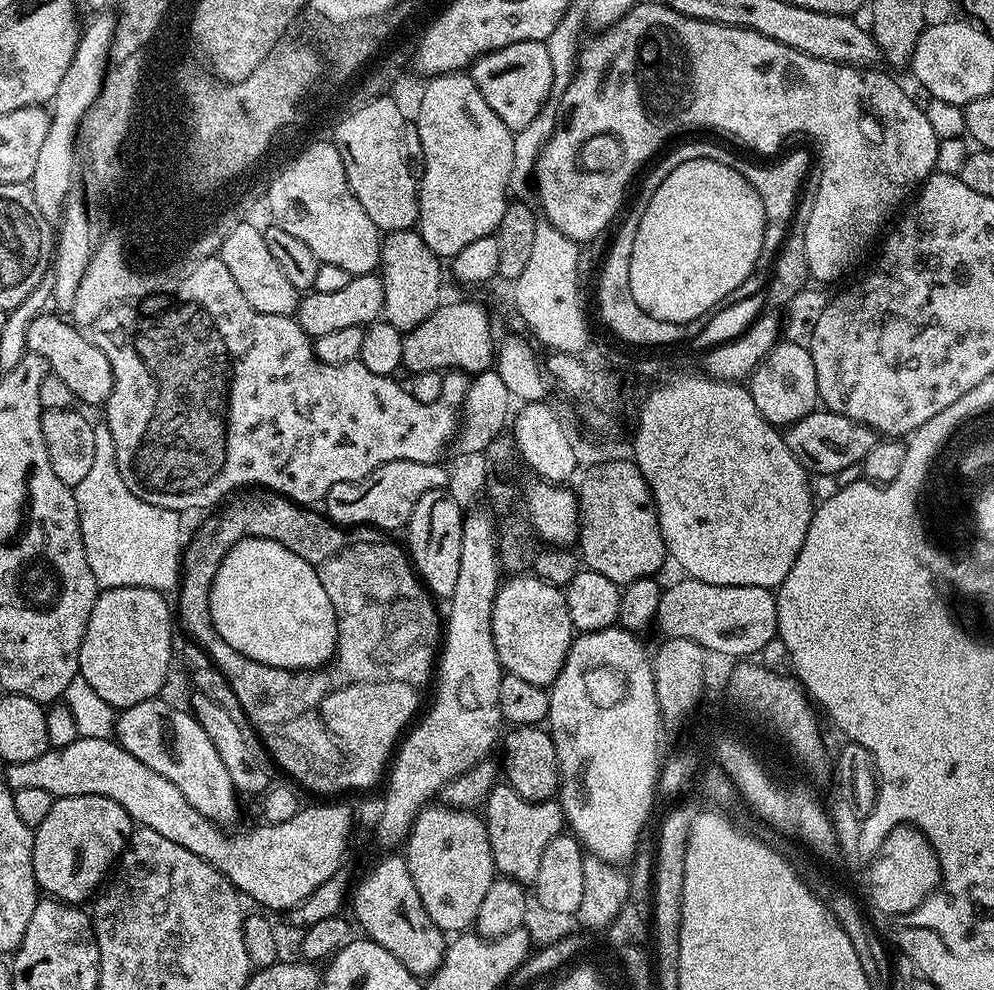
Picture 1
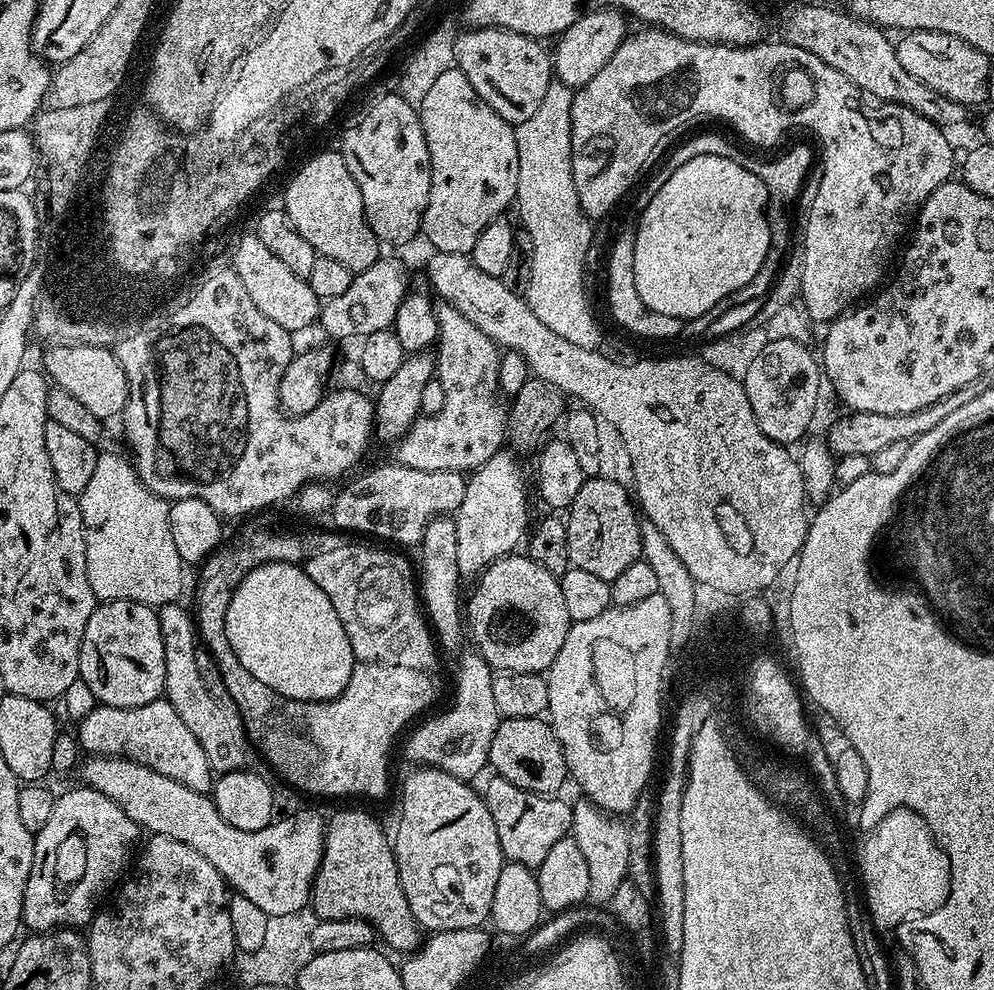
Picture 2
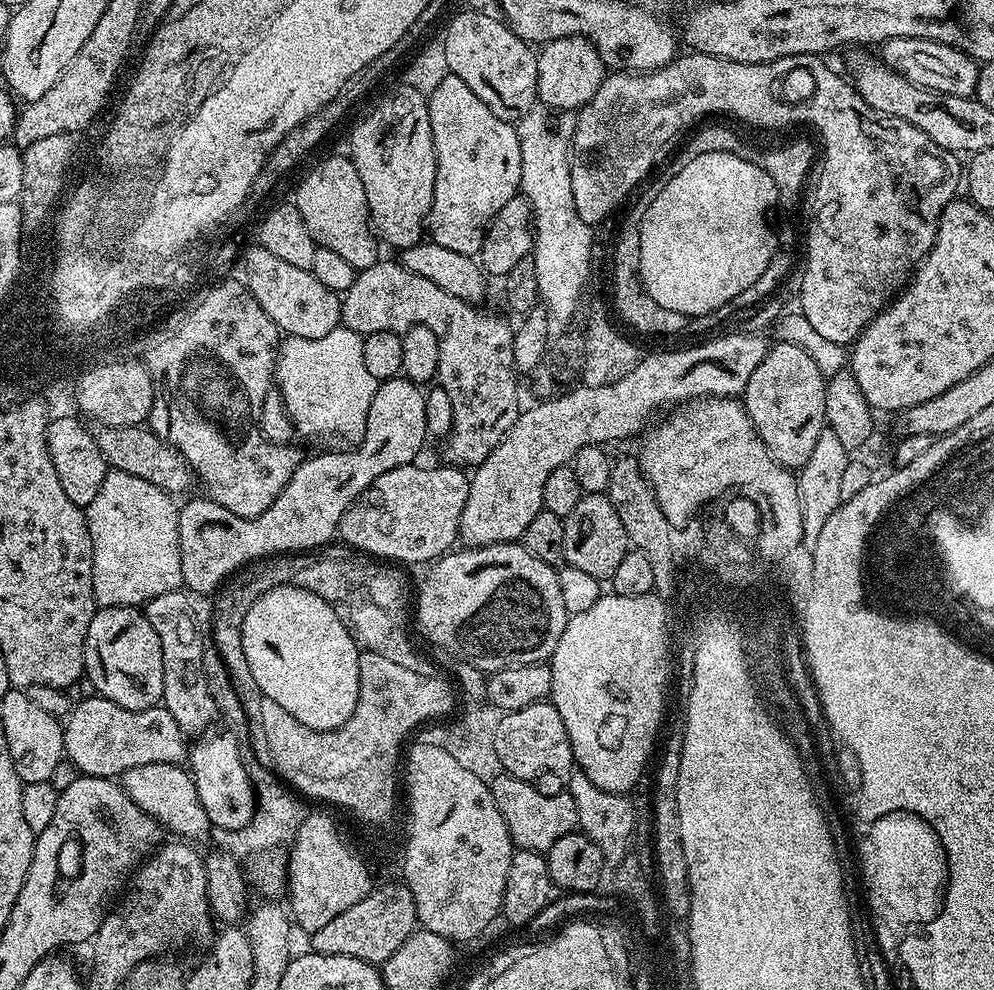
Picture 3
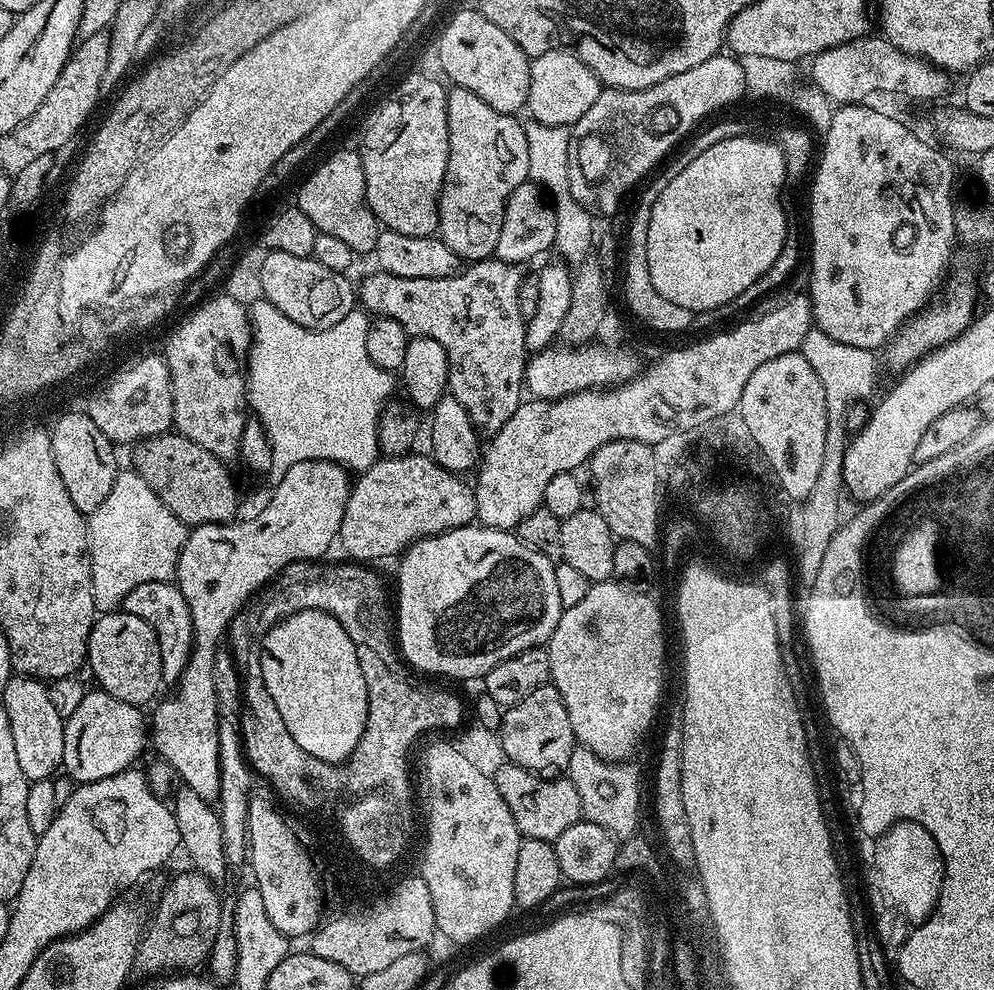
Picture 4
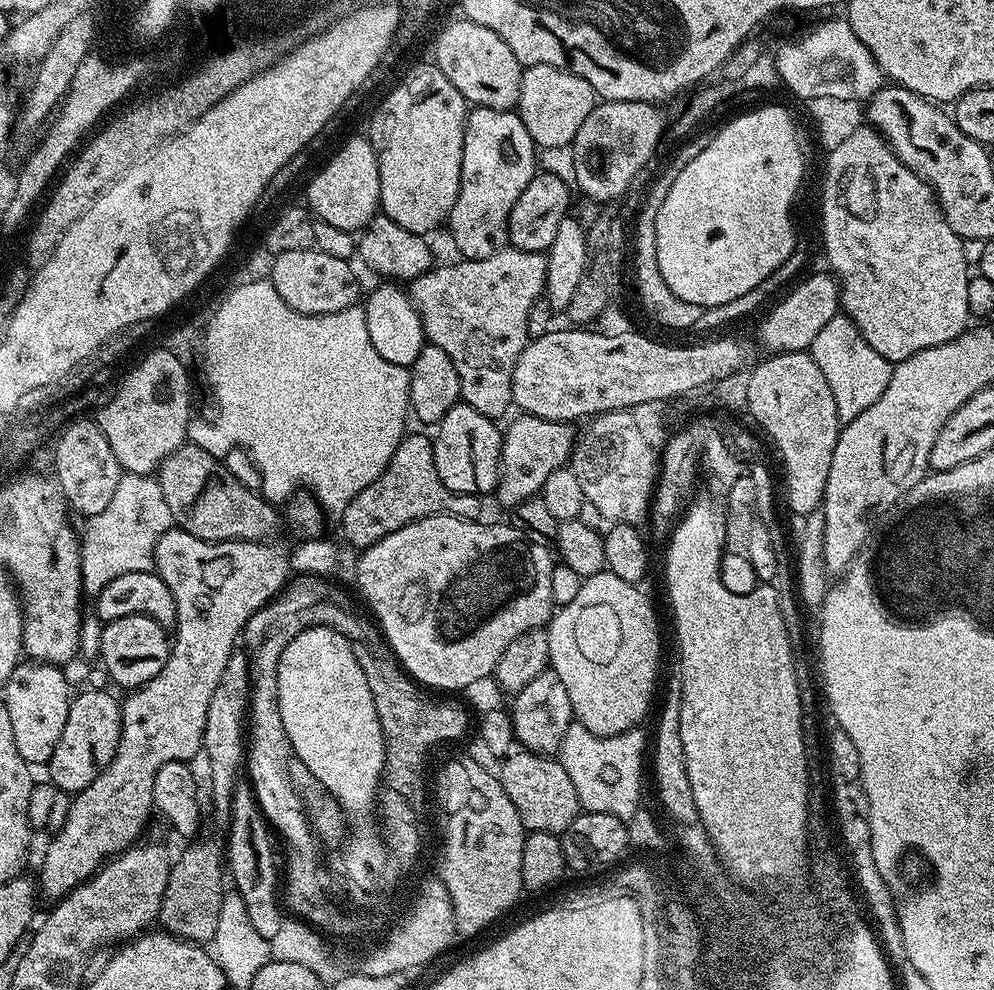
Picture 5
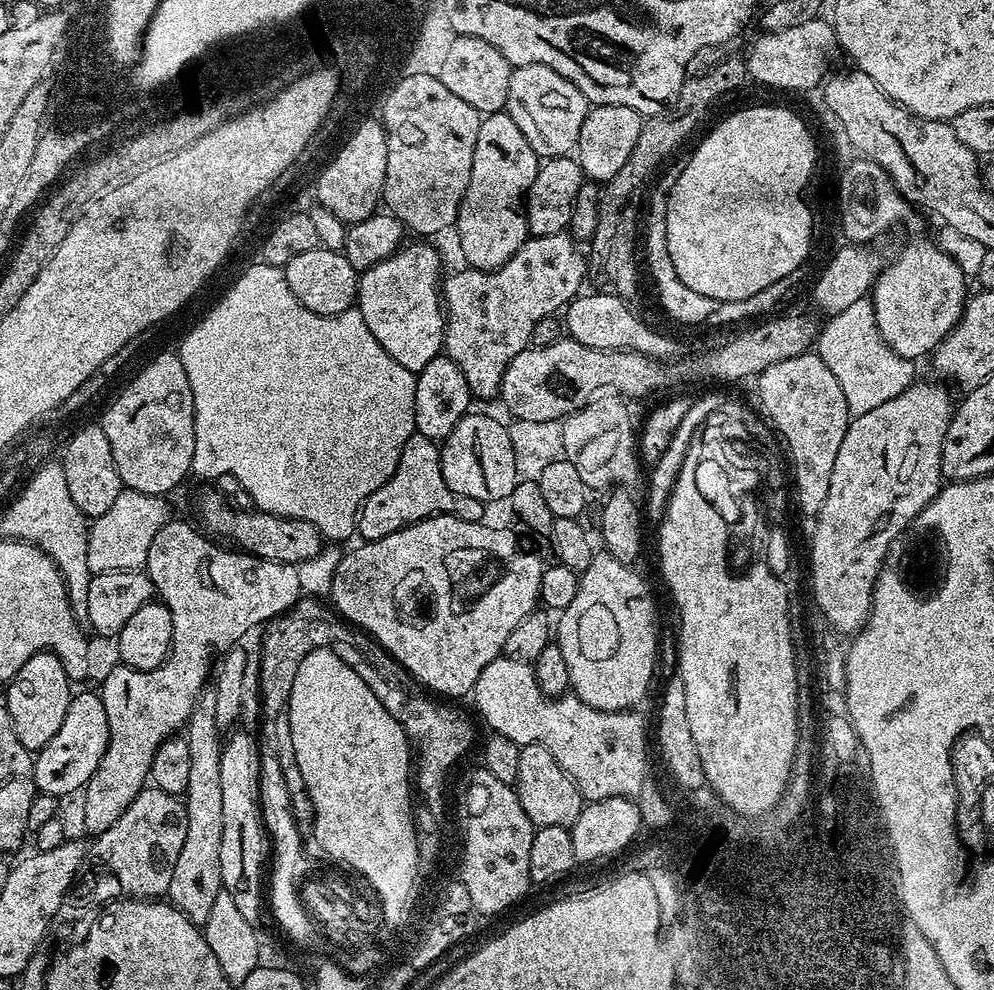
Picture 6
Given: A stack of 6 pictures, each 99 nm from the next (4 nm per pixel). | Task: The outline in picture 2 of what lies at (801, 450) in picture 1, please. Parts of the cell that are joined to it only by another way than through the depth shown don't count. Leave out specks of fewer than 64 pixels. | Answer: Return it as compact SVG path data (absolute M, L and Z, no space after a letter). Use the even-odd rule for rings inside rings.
M975 387L963 388L922 410L914 410L914 414L866 414L865 412L849 411L844 414L848 416L834 421L829 426L828 432L826 432L829 449L836 458L842 458L842 456L871 458L874 454L878 454L878 450L892 445L893 442L911 442L917 440L922 434L926 434L926 430L934 430L934 426L938 426L938 422L945 421L960 406L966 406L966 402L973 400L976 393Z

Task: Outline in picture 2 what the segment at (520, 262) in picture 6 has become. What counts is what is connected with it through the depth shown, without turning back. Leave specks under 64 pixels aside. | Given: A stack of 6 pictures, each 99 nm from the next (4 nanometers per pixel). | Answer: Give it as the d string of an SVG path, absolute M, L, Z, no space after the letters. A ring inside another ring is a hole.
M378 259L374 266L366 266L366 270L355 273L350 287L343 294L338 294L338 298L330 298L321 303L319 327L324 327L325 334L336 340L352 340L355 336L363 338L378 334L378 330L391 328L400 301L409 291L408 276L403 266L396 260ZM441 303L436 309L436 317L442 322L453 320L460 332L468 332L468 348L460 348L456 356L452 356L444 364L444 389L446 390L446 402L442 410L433 416L421 415L409 432L395 445L395 463L405 464L418 470L450 470L451 472L463 472L471 474L476 469L490 462L494 454L501 451L506 444L508 430L509 409L506 407L505 397L500 391L500 357L501 349L474 322L470 322L465 316L460 316L454 306Z

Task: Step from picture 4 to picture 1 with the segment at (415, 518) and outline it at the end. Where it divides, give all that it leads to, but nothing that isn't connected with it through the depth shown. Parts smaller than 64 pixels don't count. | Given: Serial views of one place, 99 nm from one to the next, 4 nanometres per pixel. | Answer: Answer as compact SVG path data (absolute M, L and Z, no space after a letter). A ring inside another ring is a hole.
M395 460L378 466L373 472L366 474L366 478L330 486L330 490L324 495L322 508L329 520L341 526L369 524L372 528L403 529L412 517L416 504L426 493L448 487L449 469L443 463L423 464Z

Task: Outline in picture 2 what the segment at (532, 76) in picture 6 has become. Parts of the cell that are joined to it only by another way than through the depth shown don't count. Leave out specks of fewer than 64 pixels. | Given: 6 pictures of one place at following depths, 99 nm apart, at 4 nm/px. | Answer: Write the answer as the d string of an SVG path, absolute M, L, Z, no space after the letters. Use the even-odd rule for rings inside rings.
M615 8L585 11L578 22L561 32L555 41L556 52L554 48L551 53L555 79L573 90L583 88L590 78L594 78L594 74L598 74L598 70L602 70L602 66L606 66L606 62L610 62L610 58L614 58L614 50L618 50L624 37L629 35L627 22L625 13Z

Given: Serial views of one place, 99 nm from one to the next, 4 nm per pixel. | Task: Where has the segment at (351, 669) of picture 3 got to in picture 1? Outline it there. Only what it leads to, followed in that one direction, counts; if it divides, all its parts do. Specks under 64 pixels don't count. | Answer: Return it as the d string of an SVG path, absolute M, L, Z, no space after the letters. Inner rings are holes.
M246 536L229 550L209 594L209 614L222 642L256 663L319 669L336 655L336 615L313 561L261 536Z

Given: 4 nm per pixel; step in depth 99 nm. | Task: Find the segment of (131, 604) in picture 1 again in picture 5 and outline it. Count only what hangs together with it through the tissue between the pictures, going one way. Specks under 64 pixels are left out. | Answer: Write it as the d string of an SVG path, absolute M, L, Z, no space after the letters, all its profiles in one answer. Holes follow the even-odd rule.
M127 616L104 624L98 660L99 663L104 663L104 668L114 683L121 684L124 690L135 690L150 682L150 678L154 678L154 674L166 666L169 647L169 633L158 622L154 622L154 618Z

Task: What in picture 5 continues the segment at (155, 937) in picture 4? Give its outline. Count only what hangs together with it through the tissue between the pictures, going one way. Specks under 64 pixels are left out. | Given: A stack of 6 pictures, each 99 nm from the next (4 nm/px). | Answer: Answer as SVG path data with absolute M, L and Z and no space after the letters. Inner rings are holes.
M196 838L180 857L172 860L172 869L166 882L166 894L160 907L159 927L163 931L182 940L193 942L210 942L218 930L218 914L222 911L222 898L226 891L226 866L222 861L222 848L212 840Z

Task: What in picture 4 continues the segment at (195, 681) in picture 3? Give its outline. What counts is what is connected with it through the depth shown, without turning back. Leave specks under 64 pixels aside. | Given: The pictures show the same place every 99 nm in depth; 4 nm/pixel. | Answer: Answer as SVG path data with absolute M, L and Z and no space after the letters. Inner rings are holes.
M172 580L162 582L142 582L142 586L134 586L122 603L123 611L134 614L146 622L154 630L160 647L162 670L160 675L165 685L172 686L179 681L184 673L186 662L194 647L194 622L190 618L190 606L186 606L186 598L180 585Z

